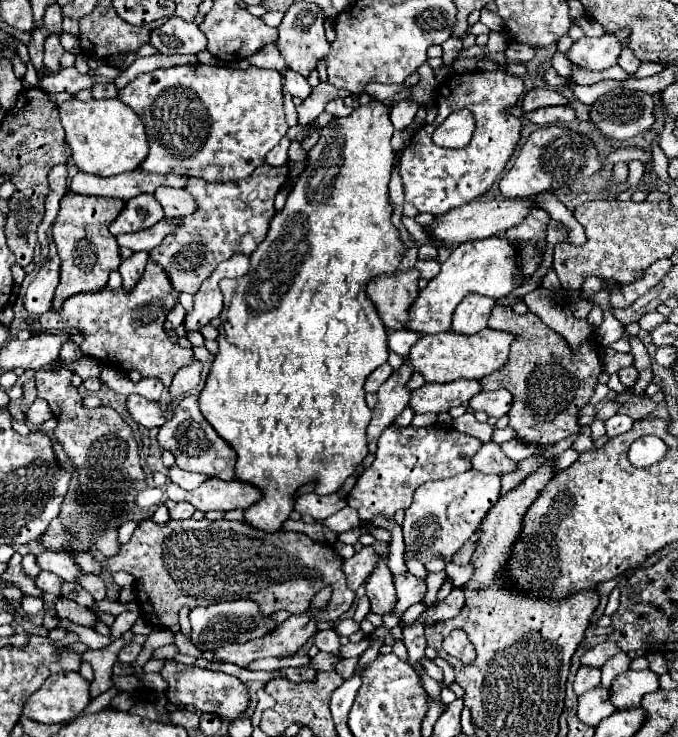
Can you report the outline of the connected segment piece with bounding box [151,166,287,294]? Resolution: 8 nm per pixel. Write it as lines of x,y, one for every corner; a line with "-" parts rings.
259,166
259,170
239,182
203,182
189,178
185,190
195,198
199,208
193,214
183,216
175,234
169,234
155,250
151,250
151,262
163,266
171,278
171,286
179,294
195,294
203,280
215,272
219,262
225,262
233,254
251,254
263,242
269,220
275,214
275,194
285,180
287,166

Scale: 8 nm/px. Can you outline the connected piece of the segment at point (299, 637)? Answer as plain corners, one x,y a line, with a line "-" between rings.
325,586
323,590
319,590
319,594
315,594
315,598
311,600
311,610
307,610
307,614
291,614
275,632
261,636
257,640
251,640
245,644
225,644
215,650
215,656
223,662
233,662
241,668
245,668
249,662
253,662
257,658
265,658
265,656
293,656
317,632
315,616
319,614
319,610
323,610
323,606
327,606
327,598
331,598
331,586

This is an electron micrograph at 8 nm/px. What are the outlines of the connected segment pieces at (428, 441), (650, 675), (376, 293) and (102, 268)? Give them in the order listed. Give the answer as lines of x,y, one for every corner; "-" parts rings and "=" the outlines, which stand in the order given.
389,426
379,438
373,464
365,468
365,472
357,478
357,484
349,492
347,504
359,512
363,522
371,522
377,514
393,518
397,510
411,506
413,492
421,484
467,472
471,468
471,456
479,450
479,446
479,438
449,426
407,426
401,430
393,430
=
627,670
611,684
611,702
617,710
633,710
641,706
645,694
659,690
659,674
653,670
=
409,268
401,274
381,274
379,278
373,278
369,282
367,294
377,306
381,320
387,328
403,328
403,322
407,320
407,308
413,304
419,292
417,280
419,270
=
67,192
61,198
61,208
51,228
51,238
61,258
61,282
53,298
55,310
59,310
65,298
73,294
87,292
87,290
101,290
109,280
109,272
119,268
121,264
119,246
115,236
109,232
109,224
117,218
123,206
125,202
121,198
81,196
75,192

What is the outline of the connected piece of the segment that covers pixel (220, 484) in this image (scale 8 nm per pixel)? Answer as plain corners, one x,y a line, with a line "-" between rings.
209,478
193,492
187,492
177,484
169,484
167,496
175,502
191,502
201,512
235,510
235,508
245,510
257,502
257,498
261,496
261,490
243,480
225,482
221,478

